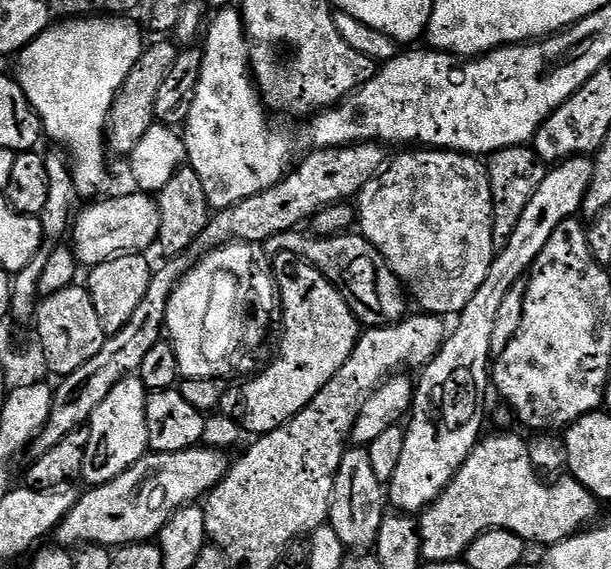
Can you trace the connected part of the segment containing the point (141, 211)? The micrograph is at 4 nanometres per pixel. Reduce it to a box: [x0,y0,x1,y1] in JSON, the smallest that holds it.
[72,191,162,267]

